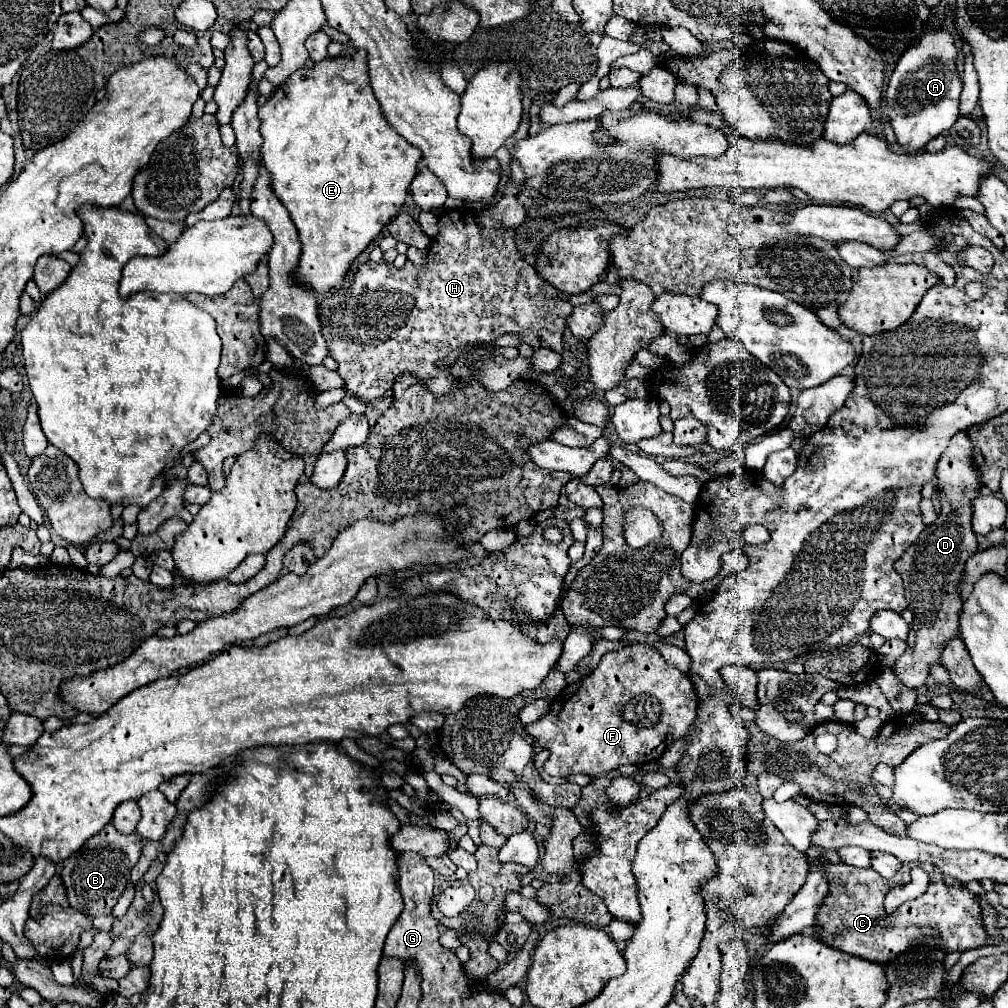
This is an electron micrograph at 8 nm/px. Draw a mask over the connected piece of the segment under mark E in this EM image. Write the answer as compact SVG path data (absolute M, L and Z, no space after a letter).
M361 49L353 51L353 53L341 53L337 57L327 57L319 63L315 63L309 69L299 69L295 71L281 87L275 89L275 93L267 99L267 103L263 107L259 107L259 119L261 119L261 135L263 135L263 145L261 145L261 159L263 165L269 169L271 177L273 177L273 191L277 195L277 199L285 205L285 209L289 211L293 223L299 229L299 239L303 243L303 253L301 253L301 263L297 267L297 279L301 283L307 283L313 291L317 293L327 293L331 289L335 289L337 285L343 283L349 265L357 259L357 255L381 233L381 229L399 213L401 205L407 199L409 193L409 185L413 181L413 177L417 175L417 165L421 161L421 151L417 151L415 147L411 147L409 143L405 143L405 139L401 139L401 135L397 135L393 129L389 129L383 111L375 99L375 95L371 93L369 87L369 79L367 79L367 53Z

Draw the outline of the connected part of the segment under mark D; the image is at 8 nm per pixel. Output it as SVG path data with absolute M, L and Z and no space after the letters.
M965 431L957 433L951 439L947 451L937 463L941 513L937 521L923 531L917 543L909 545L905 553L895 561L895 571L905 583L905 599L909 601L909 609L915 615L913 623L927 625L909 633L911 639L907 651L891 667L897 679L909 689L917 689L927 683L929 665L939 663L941 647L945 645L945 641L959 635L959 611L963 605L959 585L965 571L965 563L973 553L977 553L979 545L971 529L971 499L979 495L981 481L977 479L977 471L973 471L971 451L973 445L969 443L969 435Z

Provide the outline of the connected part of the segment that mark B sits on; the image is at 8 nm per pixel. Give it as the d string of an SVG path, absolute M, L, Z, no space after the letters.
M109 823L97 835L93 835L79 851L75 851L69 859L59 863L59 877L63 879L69 905L85 915L109 915L113 905L121 897L127 887L127 875L141 855L141 837L121 835Z

